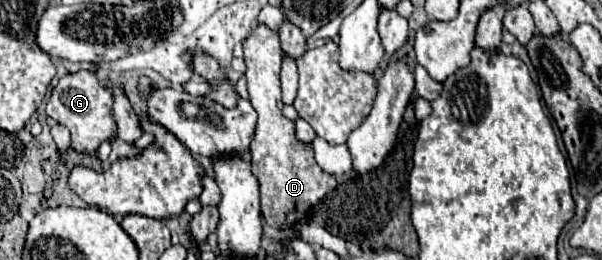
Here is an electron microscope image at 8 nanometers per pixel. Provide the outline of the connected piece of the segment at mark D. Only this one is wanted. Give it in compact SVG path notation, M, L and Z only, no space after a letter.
M258 24L258 28L244 40L244 60L250 102L258 112L258 124L250 152L252 152L252 174L260 182L262 216L268 226L288 230L296 222L306 220L310 216L310 208L316 206L330 190L336 188L338 178L326 174L316 164L312 146L300 142L296 138L294 122L282 116L284 106L280 100L282 50L278 32L270 30L264 24Z

